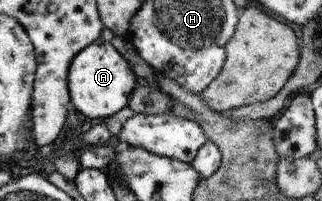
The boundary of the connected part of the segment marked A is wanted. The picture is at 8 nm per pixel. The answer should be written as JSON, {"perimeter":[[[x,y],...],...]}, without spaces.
{"perimeter":[[[103,40],[91,43],[74,61],[75,64],[72,64],[69,70],[69,91],[77,112],[91,119],[109,118],[110,116],[119,117],[120,110],[123,110],[123,107],[128,104],[128,98],[138,84],[130,64],[115,50],[115,47],[111,43]]]}

